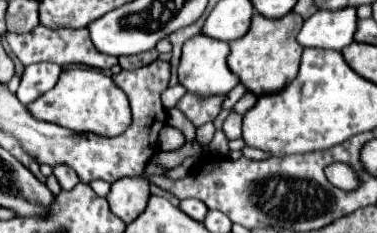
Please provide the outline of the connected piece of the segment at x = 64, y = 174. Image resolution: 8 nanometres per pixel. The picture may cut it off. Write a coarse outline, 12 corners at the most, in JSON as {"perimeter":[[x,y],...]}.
{"perimeter":[[57,165],[53,175],[63,191],[79,183],[77,173],[65,165]]}

